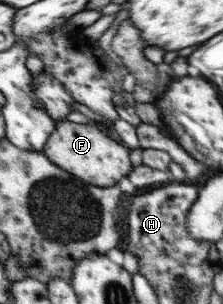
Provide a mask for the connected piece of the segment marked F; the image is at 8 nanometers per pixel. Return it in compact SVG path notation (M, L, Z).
M60 122L56 132L50 136L44 154L52 158L60 168L84 178L86 182L96 182L96 186L116 186L122 178L126 178L134 164L130 160L130 148L106 136L92 124L76 124L76 122Z

